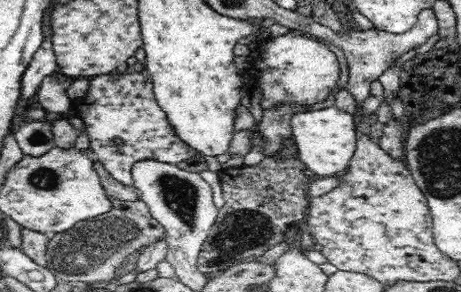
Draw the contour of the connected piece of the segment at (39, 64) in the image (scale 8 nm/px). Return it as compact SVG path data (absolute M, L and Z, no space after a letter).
M44 37L41 47L35 52L26 72L23 73L21 98L31 99L36 94L43 78L51 75L57 67L51 38Z

